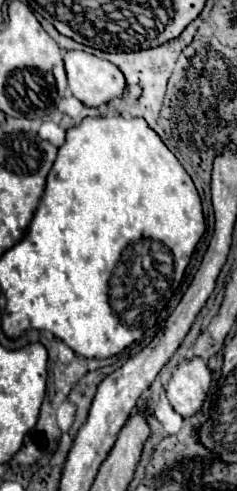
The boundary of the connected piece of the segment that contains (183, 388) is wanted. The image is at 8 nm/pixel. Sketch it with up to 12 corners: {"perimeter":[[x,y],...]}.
{"perimeter":[[201,358],[183,362],[167,398],[183,418],[207,398],[211,372]]}

